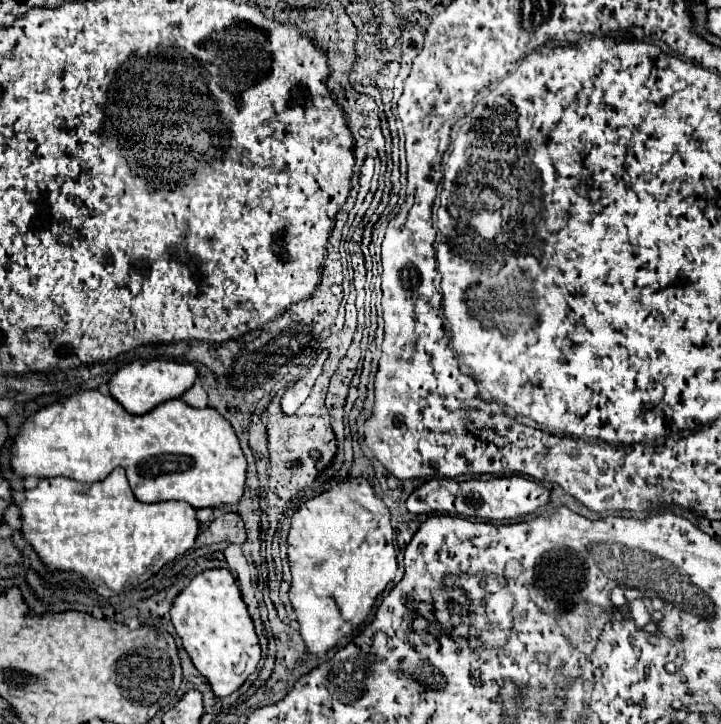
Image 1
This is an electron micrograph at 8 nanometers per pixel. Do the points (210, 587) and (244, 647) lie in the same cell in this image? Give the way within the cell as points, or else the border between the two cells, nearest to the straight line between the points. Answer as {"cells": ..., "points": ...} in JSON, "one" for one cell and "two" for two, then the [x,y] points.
{"cells":"one","points":[[212,609],[229,631],[245,641]]}

